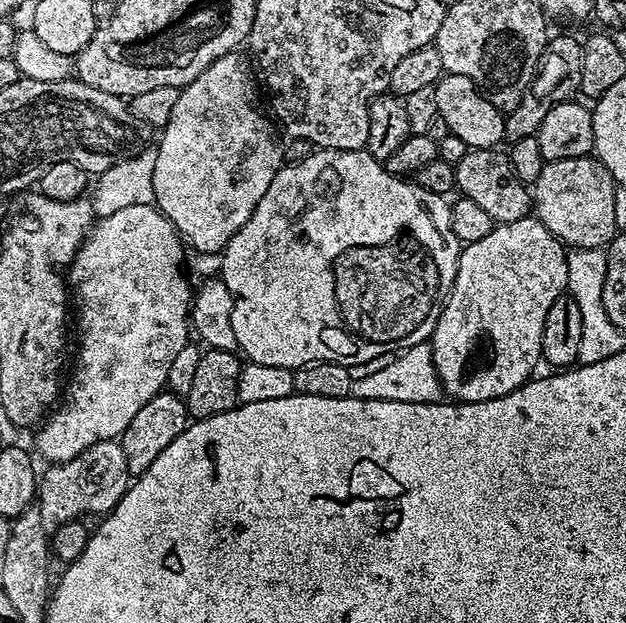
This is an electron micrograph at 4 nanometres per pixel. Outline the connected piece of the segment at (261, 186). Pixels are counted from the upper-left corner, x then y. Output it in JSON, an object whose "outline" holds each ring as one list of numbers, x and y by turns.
{"outline":[[234,51,218,58,218,62,206,66,194,82,180,89,178,102,159,133,160,145,156,144,154,148,155,207,176,227,183,243,198,251,223,253,230,238,234,238,246,218,254,212,254,206,262,200,262,194,270,190,274,174,282,167,280,144,272,133,273,121,260,113,256,105,256,84,248,69,249,57,240,55,239,51]]}

